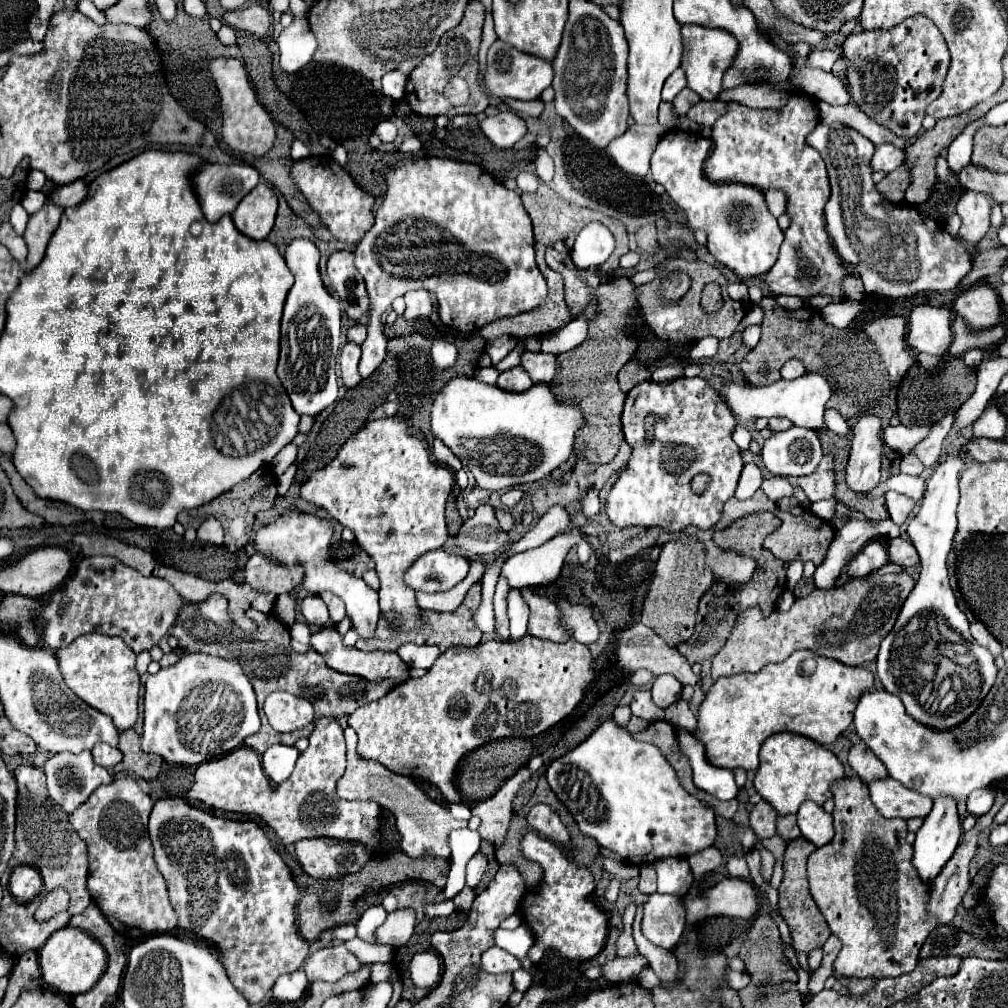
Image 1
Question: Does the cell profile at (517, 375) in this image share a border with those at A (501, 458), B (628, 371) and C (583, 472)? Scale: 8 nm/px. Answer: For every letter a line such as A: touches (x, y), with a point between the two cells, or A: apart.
A: touches (512, 391)
B: apart
C: apart

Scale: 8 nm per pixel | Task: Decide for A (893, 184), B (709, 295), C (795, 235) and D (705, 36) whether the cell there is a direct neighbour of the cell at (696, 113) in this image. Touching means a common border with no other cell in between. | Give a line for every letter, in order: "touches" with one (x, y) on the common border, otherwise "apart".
A: apart
B: apart
C: touches (720, 115)
D: touches (709, 100)

